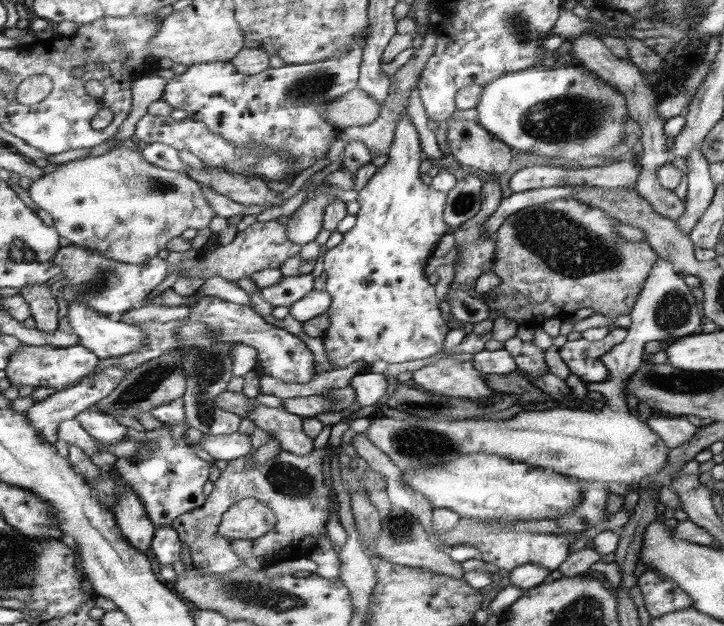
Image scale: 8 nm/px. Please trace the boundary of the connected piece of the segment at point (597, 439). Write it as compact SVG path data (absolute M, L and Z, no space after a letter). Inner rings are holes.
M659 257L651 275L648 276L647 283L643 286L643 291L638 296L634 310L631 311L631 327L627 328L627 337L624 342L611 347L611 351L604 354L601 358L604 366L608 369L609 377L601 384L589 385L591 395L594 392L603 394L605 403L602 410L570 410L570 406L553 407L544 410L525 410L522 409L509 420L430 420L430 418L406 418L406 420L394 420L381 412L372 416L371 424L365 431L367 439L377 446L384 454L390 457L392 462L401 470L409 470L419 464L442 464L457 456L472 454L473 452L483 452L484 454L495 454L509 458L512 462L523 462L531 464L550 472L560 473L569 478L578 480L595 480L605 486L611 482L638 486L640 480L655 482L664 466L669 464L669 452L671 448L644 424L639 416L632 414L626 406L627 382L645 362L644 344L658 340L663 345L672 344L679 338L695 335L702 332L702 316L698 310L698 300L692 295L691 288L685 284L685 280L676 275L672 265Z

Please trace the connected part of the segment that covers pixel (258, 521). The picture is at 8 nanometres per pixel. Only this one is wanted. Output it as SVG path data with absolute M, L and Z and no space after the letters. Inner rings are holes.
M255 498L234 503L224 512L217 534L224 538L255 540L276 524L275 512Z

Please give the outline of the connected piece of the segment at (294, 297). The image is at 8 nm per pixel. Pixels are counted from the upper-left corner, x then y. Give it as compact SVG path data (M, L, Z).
M312 274L284 276L284 280L280 284L274 284L270 288L262 288L260 294L274 307L289 307L311 294L314 289L314 280Z

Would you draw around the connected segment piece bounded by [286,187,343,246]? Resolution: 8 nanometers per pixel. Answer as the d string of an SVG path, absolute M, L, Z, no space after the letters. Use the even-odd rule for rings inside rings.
M325 187L324 194L315 195L304 202L288 220L287 236L296 244L308 244L314 241L323 228L324 207L330 205L335 197L343 195L340 191Z

